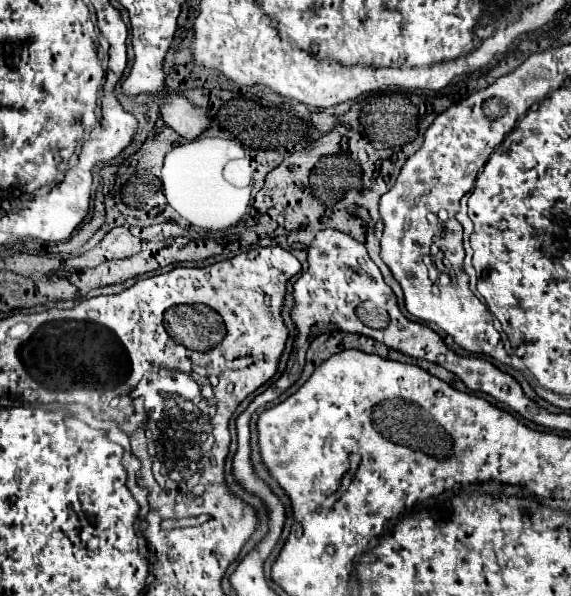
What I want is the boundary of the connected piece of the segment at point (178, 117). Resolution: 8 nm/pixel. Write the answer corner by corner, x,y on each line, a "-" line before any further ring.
178,93
164,99
160,113
166,125
170,125
186,139
196,139
210,125
210,117
206,109
194,107
188,99
180,97

